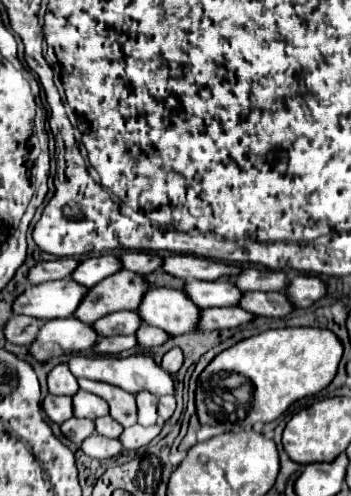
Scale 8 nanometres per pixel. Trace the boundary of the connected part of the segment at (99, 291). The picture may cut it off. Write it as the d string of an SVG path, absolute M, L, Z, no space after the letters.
M118 270L114 276L108 276L90 288L72 316L84 324L92 324L94 320L118 310L136 310L146 290L148 282L144 282L142 276Z

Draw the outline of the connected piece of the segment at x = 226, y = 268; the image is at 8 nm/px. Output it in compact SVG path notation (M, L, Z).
M166 256L162 270L182 280L220 280L226 272L238 272L238 266L202 260L198 256Z

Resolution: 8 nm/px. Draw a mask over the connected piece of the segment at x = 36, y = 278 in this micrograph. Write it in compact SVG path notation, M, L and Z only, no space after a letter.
M58 258L58 260L50 260L50 262L38 262L36 266L30 268L28 272L28 284L36 286L48 280L62 280L68 278L70 272L78 266L78 260L74 258Z

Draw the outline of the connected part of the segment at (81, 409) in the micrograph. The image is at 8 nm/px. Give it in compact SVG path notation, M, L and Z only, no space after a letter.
M78 390L72 396L72 406L74 406L74 416L76 418L88 418L88 420L96 420L100 416L108 414L106 402L90 392L82 392Z

